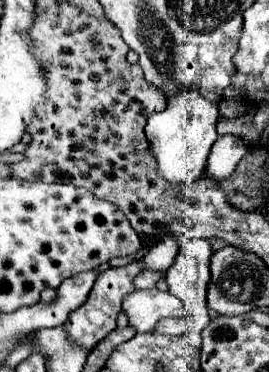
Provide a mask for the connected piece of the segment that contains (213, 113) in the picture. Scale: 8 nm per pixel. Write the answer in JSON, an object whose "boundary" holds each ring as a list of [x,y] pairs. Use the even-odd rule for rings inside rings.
{"boundary":[[[185,87],[181,93],[167,99],[167,107],[147,119],[145,135],[157,157],[157,173],[173,185],[187,185],[199,179],[205,171],[205,163],[211,145],[217,141],[219,105],[201,95],[199,87]]]}

